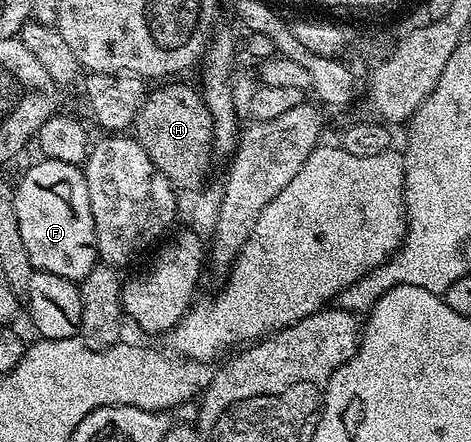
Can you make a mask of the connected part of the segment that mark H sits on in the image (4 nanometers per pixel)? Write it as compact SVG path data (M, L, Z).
M175 83L160 84L163 86L161 86L160 89L156 91L156 93L154 90L154 92L152 92L150 94L150 96L148 96L147 100L144 101L143 106L141 106L141 108L139 108L139 114L137 114L135 117L135 124L133 126L133 136L136 141L139 141L141 143L141 147L145 147L145 155L149 155L149 159L153 159L153 163L157 167L157 171L161 171L161 175L165 175L165 179L169 179L171 181L171 184L175 186L176 190L183 191L183 189L195 189L195 188L196 188L195 190L198 190L200 187L203 187L203 186L198 187L198 185L205 184L207 181L207 176L209 176L211 173L211 157L213 158L213 142L211 139L211 136L213 135L213 119L209 115L209 107L203 101L203 94L202 94L202 92L200 92L200 90L198 88L190 89L190 87L187 85L171 85L171 84L175 84Z

